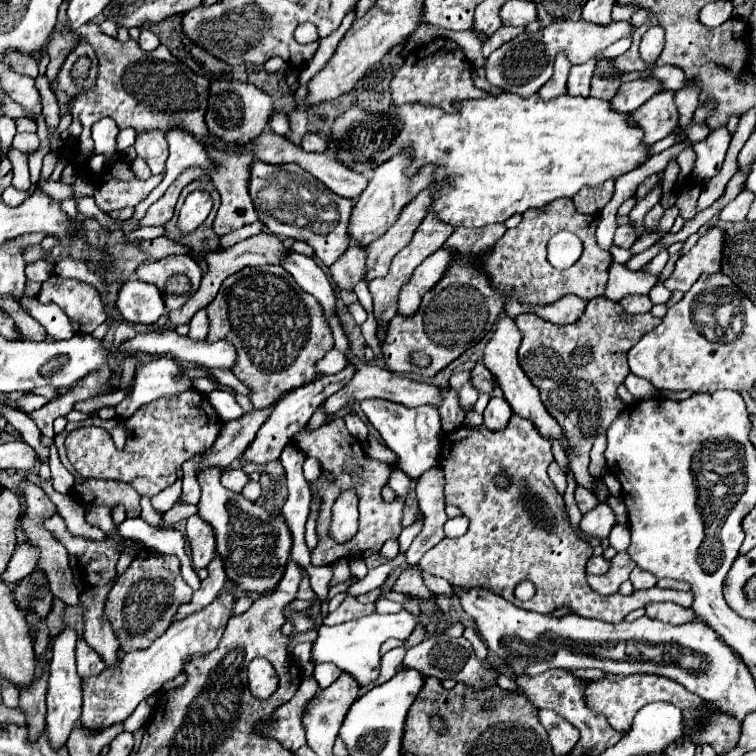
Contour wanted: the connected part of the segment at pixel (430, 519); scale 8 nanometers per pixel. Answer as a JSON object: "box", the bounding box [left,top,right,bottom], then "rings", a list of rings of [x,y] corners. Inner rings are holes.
{"box":[406,467,446,565],"rings":[[[440,467],[428,469],[416,483],[416,495],[418,495],[418,505],[424,513],[424,525],[420,535],[412,541],[406,559],[410,565],[418,563],[422,555],[432,549],[436,543],[440,543],[444,535],[444,523],[446,523],[446,513],[444,513],[444,495],[442,495],[442,485],[444,485],[444,473]]]}

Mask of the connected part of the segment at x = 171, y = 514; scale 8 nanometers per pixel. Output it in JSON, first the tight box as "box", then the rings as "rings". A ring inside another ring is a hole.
{"box":[162,503,196,524],"rings":[[[176,503],[170,511],[166,511],[162,515],[162,520],[164,524],[175,524],[180,520],[188,519],[192,515],[196,515],[196,505]]]}

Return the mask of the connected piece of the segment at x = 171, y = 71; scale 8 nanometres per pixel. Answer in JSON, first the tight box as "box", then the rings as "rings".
{"box":[46,1,208,155],"rings":[[[64,1],[59,7],[54,33],[50,35],[47,52],[50,63],[46,67],[46,77],[50,85],[58,79],[58,73],[66,61],[66,57],[78,47],[80,41],[92,45],[98,57],[98,77],[92,89],[82,91],[76,99],[70,101],[70,113],[74,119],[82,121],[84,131],[78,141],[78,149],[82,155],[90,155],[90,127],[92,123],[112,117],[120,129],[134,127],[136,131],[150,131],[168,127],[184,127],[196,135],[196,139],[204,141],[208,137],[208,129],[204,127],[204,111],[208,107],[208,81],[202,75],[196,75],[190,67],[178,61],[164,45],[160,45],[152,53],[140,51],[136,41],[118,41],[104,35],[98,23],[86,23],[78,29],[70,29],[67,15],[68,2]]]}

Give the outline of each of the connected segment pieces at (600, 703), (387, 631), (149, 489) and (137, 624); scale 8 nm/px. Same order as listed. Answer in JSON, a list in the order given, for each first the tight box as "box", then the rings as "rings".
[{"box":[584,673,718,735],"rings":[[[644,673],[642,675],[606,675],[600,681],[588,681],[586,691],[584,691],[584,699],[586,699],[586,705],[594,713],[604,715],[608,719],[610,727],[616,729],[622,735],[626,735],[630,731],[634,715],[644,705],[654,703],[654,701],[666,701],[666,703],[672,703],[678,709],[682,709],[682,713],[684,711],[692,713],[692,725],[682,725],[682,735],[692,735],[694,727],[700,723],[700,719],[704,719],[708,715],[708,709],[718,709],[716,703],[700,699],[698,695],[690,693],[684,685],[680,685],[672,679],[666,679],[666,677],[660,677],[660,675],[644,675]]]},{"box":[312,611,432,687],"rings":[[[400,611],[394,615],[366,615],[360,619],[352,619],[334,627],[326,627],[322,625],[318,629],[318,639],[314,643],[312,649],[312,659],[316,663],[324,663],[330,661],[334,665],[338,665],[342,671],[348,671],[350,675],[354,675],[354,679],[360,683],[360,687],[364,685],[372,685],[378,679],[378,671],[376,671],[376,663],[380,663],[380,647],[386,639],[394,637],[394,639],[408,639],[412,635],[412,631],[422,625],[426,627],[432,621],[432,615],[428,613],[420,613],[420,615],[412,615],[408,611]]]},{"box":[66,389,222,497],"rings":[[[196,389],[154,399],[136,411],[136,431],[130,431],[130,441],[118,451],[100,427],[82,427],[66,437],[68,461],[82,477],[118,479],[130,483],[140,495],[154,497],[176,481],[176,471],[184,461],[212,447],[222,429],[222,419],[214,411],[206,393]]]},{"box":[104,549,192,653],"rings":[[[142,549],[130,567],[116,579],[104,613],[112,623],[124,653],[134,649],[146,649],[158,635],[162,635],[172,623],[172,615],[180,603],[188,603],[192,589],[180,575],[180,559],[176,555],[162,555],[154,549]]]}]

